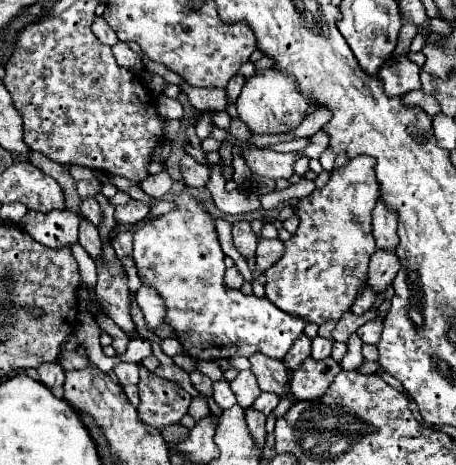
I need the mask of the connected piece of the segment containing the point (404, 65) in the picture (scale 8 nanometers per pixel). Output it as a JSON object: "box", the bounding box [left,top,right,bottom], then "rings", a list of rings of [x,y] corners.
{"box":[379,57,421,97],"rings":[[[401,57],[395,65],[383,63],[383,67],[379,69],[379,77],[383,79],[385,93],[389,97],[401,97],[413,89],[421,89],[419,67],[407,57]]]}

